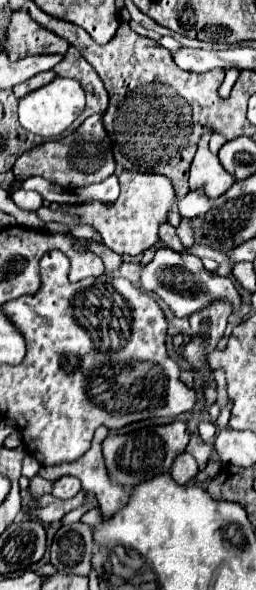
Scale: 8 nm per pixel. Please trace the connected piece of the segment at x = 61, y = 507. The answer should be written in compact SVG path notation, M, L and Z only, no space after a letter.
M81 490L77 496L73 496L73 498L69 498L69 500L59 500L59 498L51 496L51 494L45 494L43 498L39 498L39 500L33 504L33 508L35 508L35 514L37 514L37 518L39 518L41 522L51 524L51 522L61 520L67 512L83 506L85 502L87 502L87 492L85 492L85 490Z

